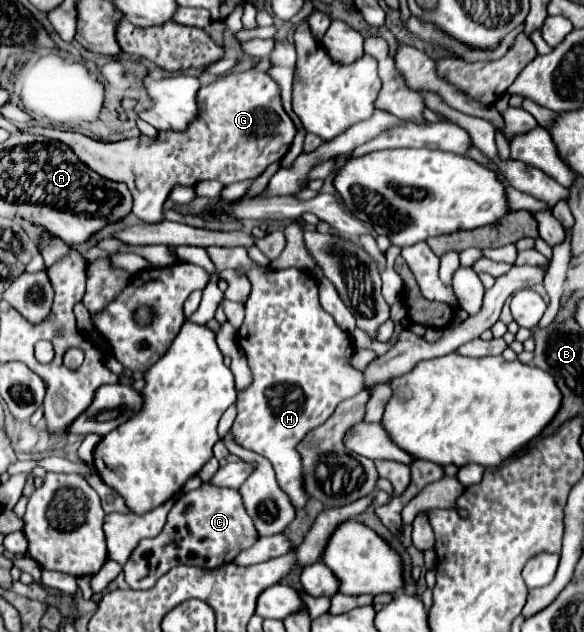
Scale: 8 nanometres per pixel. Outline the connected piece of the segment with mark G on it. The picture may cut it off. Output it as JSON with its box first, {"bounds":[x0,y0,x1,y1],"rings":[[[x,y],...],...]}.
{"bounds":[35,69,297,223],"rings":[[[257,69],[221,75],[213,83],[203,85],[197,93],[197,107],[199,107],[199,113],[185,131],[159,131],[155,139],[141,135],[133,139],[107,143],[107,141],[97,141],[93,137],[87,137],[83,133],[73,133],[73,131],[57,131],[57,129],[45,129],[45,127],[35,127],[35,131],[61,133],[61,141],[69,145],[73,153],[79,157],[79,161],[85,163],[91,171],[99,173],[101,177],[109,181],[125,183],[129,187],[133,195],[133,211],[141,221],[157,223],[157,219],[163,219],[161,203],[169,197],[173,185],[193,187],[201,181],[211,181],[211,179],[223,185],[231,185],[235,181],[257,179],[271,163],[283,159],[283,155],[289,151],[293,137],[297,133],[291,117],[281,107],[277,83],[267,73],[257,71]]]}

